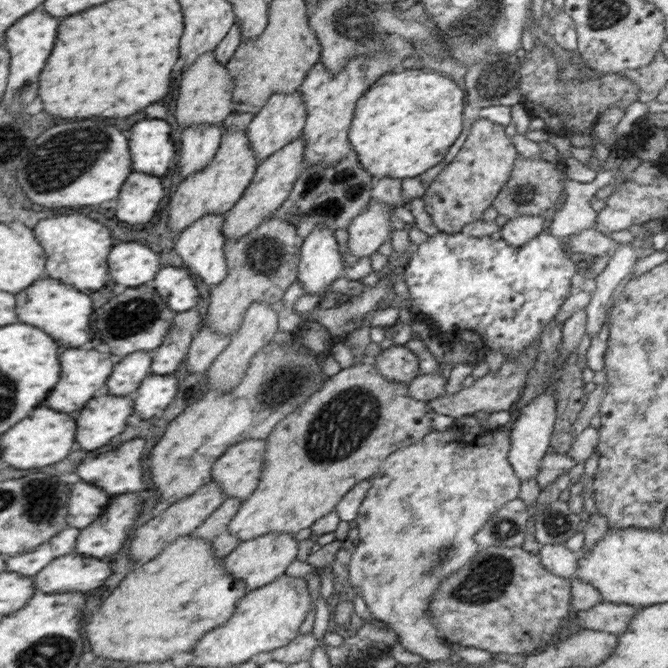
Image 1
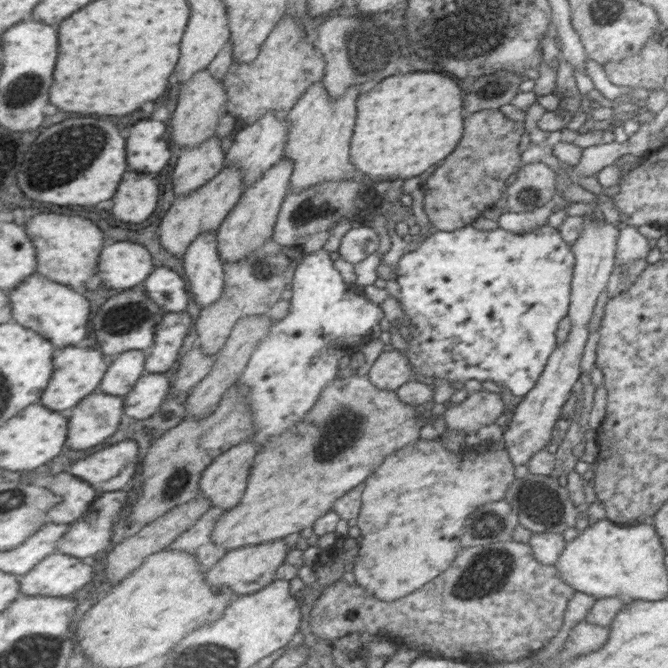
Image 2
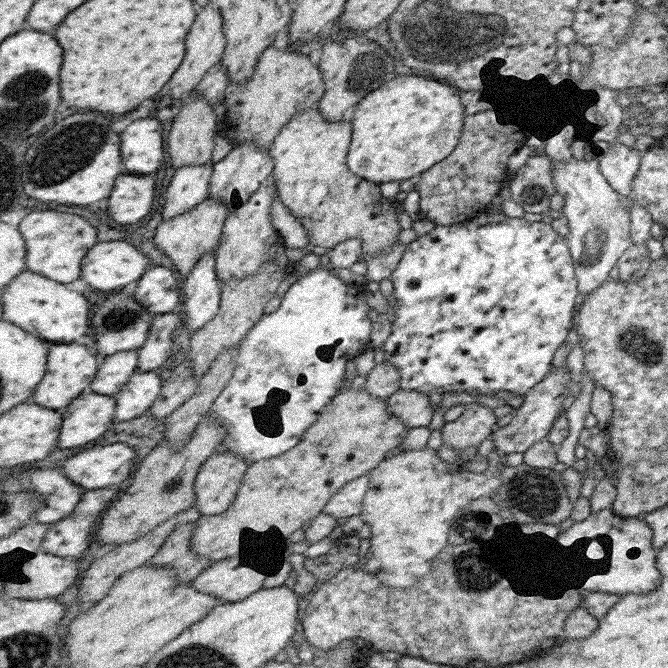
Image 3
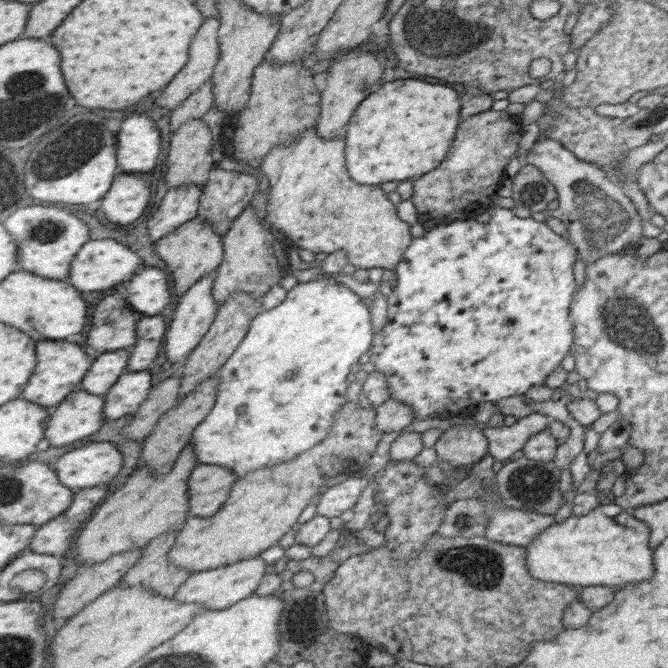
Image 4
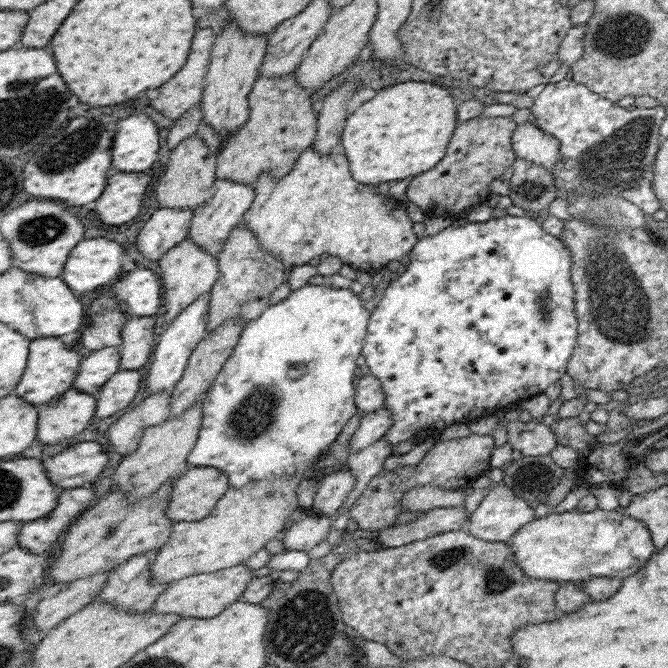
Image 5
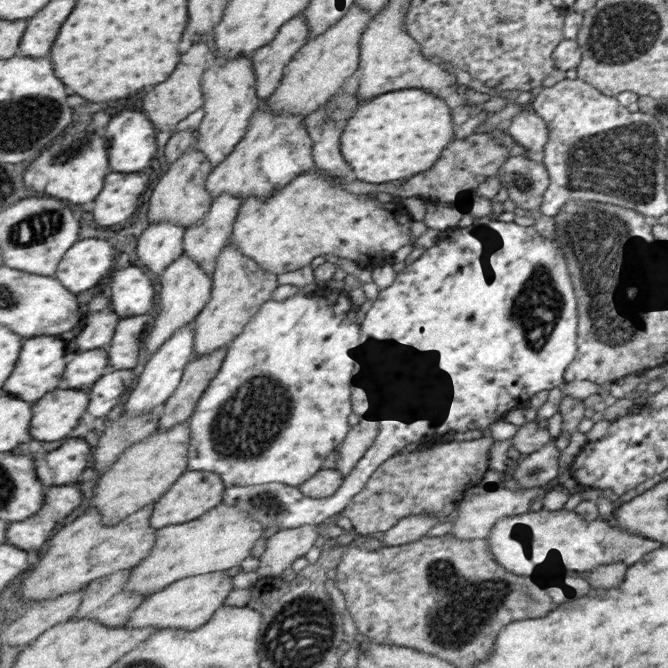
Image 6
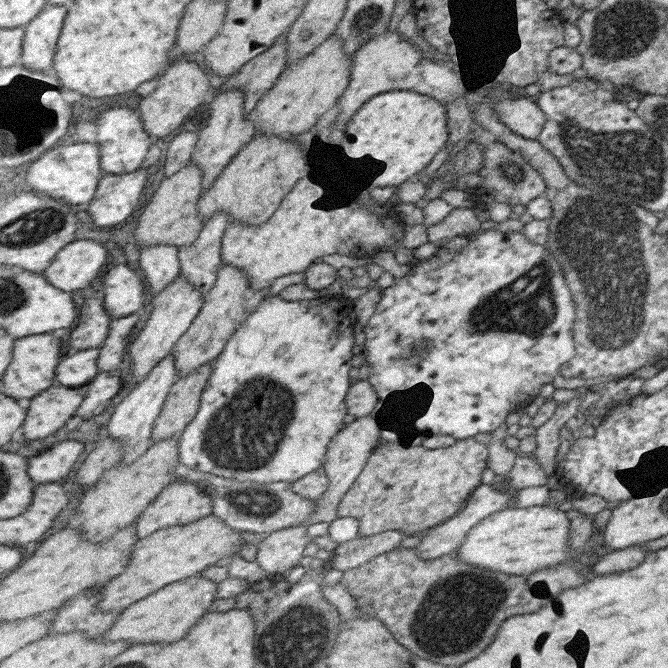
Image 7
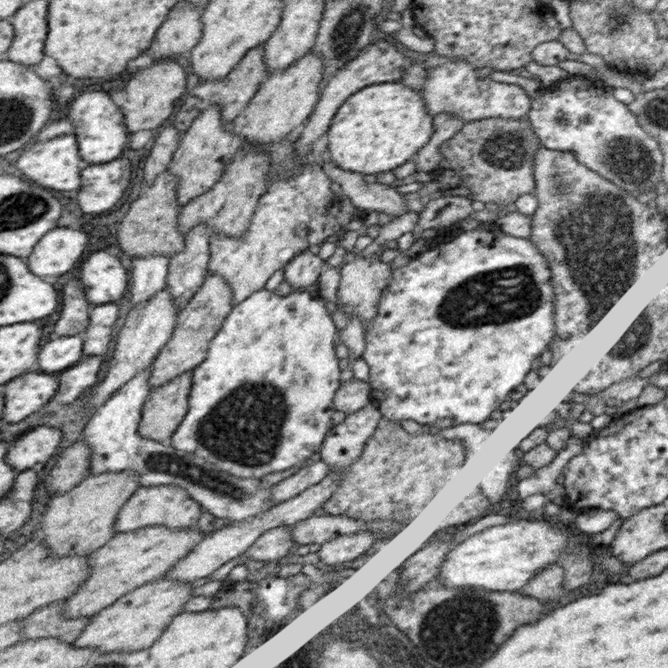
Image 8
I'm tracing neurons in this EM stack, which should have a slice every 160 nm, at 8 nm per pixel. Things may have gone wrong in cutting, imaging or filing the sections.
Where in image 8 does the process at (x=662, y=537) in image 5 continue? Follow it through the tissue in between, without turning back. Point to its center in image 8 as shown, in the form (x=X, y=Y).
(x=645, y=533)

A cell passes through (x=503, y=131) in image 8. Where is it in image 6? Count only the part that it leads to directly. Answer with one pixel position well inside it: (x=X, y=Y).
(x=528, y=181)

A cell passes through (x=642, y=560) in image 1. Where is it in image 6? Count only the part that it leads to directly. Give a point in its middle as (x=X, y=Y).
(x=555, y=542)

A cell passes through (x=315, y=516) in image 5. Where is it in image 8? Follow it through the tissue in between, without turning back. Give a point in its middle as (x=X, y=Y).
(x=273, y=545)

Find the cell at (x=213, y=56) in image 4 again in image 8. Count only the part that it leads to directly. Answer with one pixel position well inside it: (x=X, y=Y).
(x=153, y=94)

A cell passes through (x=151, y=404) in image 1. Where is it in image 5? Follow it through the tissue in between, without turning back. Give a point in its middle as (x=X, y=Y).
(x=119, y=393)

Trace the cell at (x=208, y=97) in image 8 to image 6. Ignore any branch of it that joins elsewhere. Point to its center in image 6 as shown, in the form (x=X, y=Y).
(x=271, y=63)

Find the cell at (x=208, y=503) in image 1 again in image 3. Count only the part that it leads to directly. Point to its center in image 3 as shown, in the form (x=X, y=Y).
(x=96, y=583)

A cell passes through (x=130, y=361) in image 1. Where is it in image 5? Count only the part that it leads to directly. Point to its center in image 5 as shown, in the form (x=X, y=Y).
(x=98, y=371)

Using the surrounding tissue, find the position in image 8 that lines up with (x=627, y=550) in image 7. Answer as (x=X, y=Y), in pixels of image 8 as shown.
(x=640, y=565)

